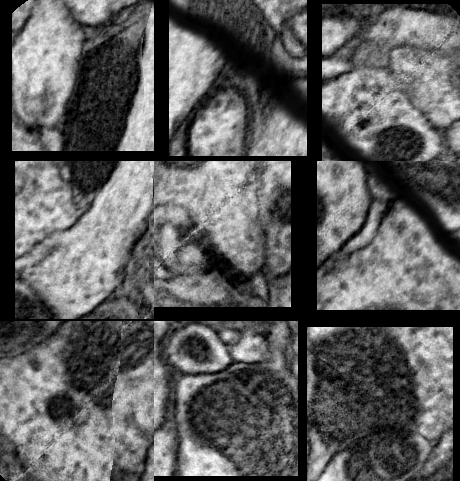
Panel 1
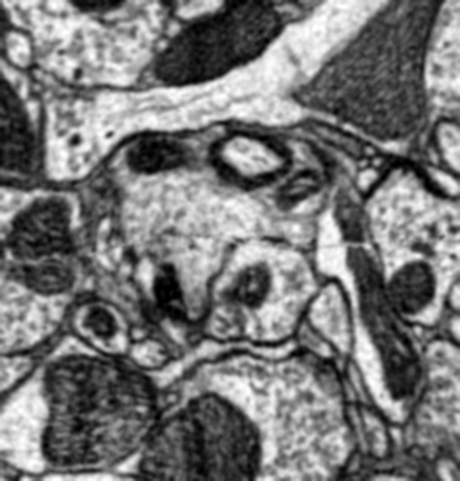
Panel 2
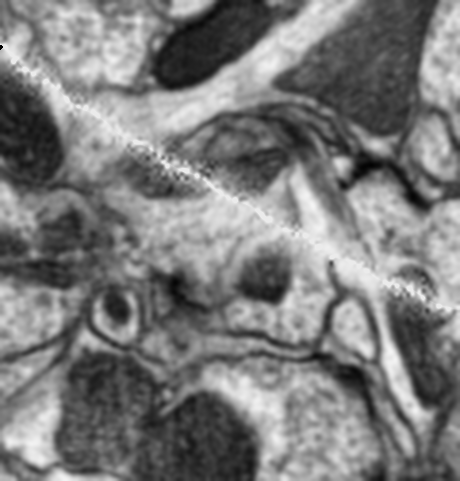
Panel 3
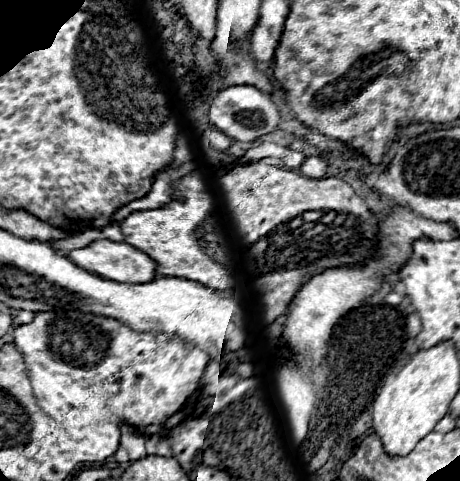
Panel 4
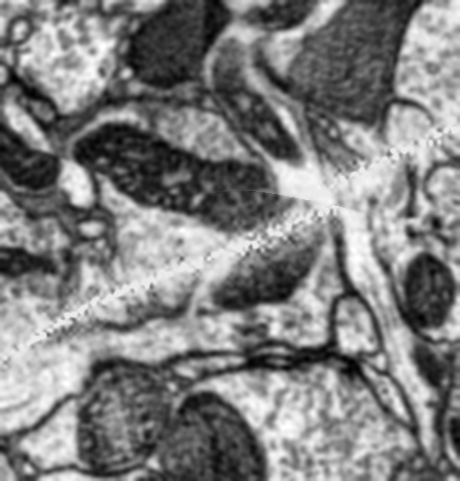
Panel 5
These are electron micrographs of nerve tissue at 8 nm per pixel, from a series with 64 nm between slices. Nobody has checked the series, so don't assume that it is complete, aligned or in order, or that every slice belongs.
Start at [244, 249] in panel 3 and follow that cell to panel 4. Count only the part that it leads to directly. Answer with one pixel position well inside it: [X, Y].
[201, 240]

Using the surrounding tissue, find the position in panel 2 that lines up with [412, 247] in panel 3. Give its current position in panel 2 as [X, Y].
[419, 240]

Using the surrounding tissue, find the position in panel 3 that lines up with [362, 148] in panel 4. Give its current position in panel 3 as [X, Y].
[69, 215]

